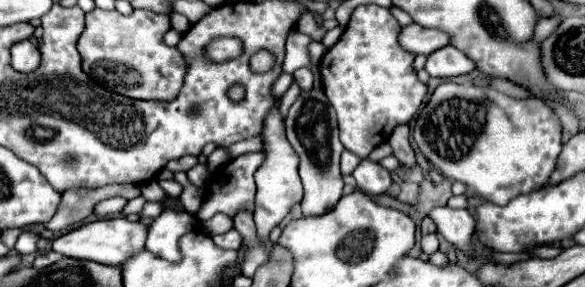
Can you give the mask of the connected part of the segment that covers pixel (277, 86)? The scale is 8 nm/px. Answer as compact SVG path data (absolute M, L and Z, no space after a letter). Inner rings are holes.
M282 73L274 85L272 85L272 97L274 97L274 107L270 109L270 113L264 119L264 129L260 133L262 141L264 141L264 163L260 165L260 169L256 171L256 201L254 201L254 223L256 223L256 233L258 239L264 241L268 239L270 231L280 225L280 221L290 213L290 209L302 201L302 183L298 177L298 157L296 151L292 149L292 145L288 145L288 139L284 137L284 119L280 115L278 103L280 97L286 93L286 89L292 83L292 75Z

